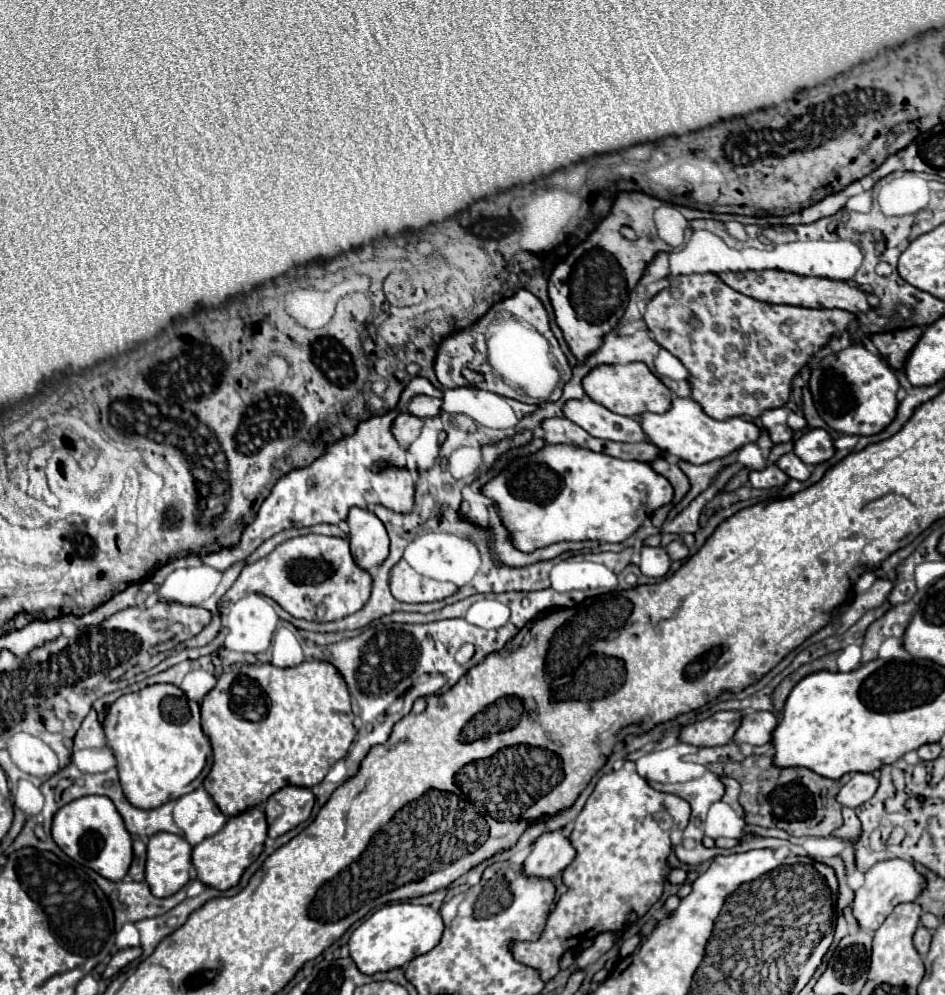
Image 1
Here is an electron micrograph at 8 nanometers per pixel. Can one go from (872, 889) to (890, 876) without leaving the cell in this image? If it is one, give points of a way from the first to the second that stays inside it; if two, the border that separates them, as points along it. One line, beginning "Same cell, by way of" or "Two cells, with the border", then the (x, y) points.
Same cell, by way of (882, 886)

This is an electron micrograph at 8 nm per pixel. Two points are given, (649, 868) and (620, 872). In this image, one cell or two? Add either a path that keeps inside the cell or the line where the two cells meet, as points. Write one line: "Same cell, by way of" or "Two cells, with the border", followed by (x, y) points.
Same cell, by way of (635, 868)

